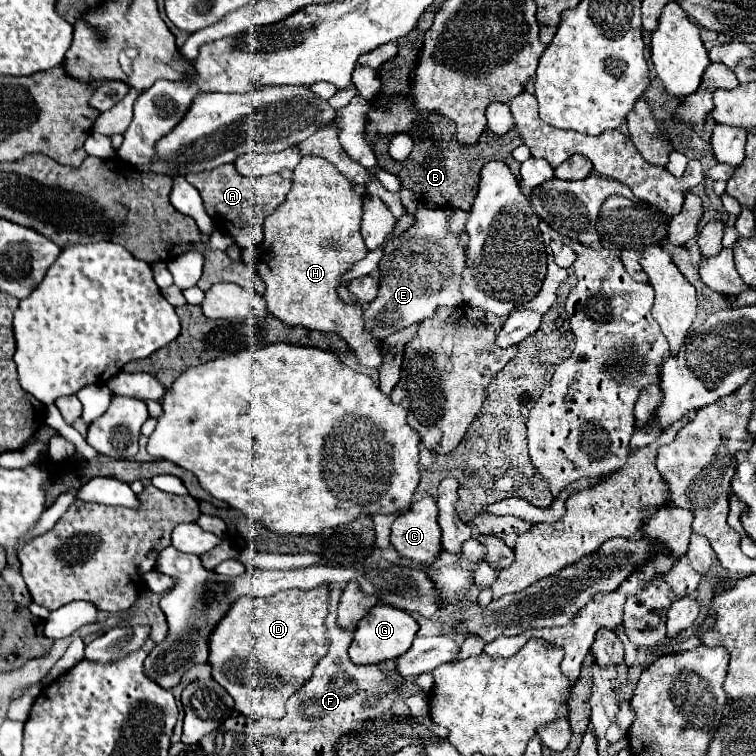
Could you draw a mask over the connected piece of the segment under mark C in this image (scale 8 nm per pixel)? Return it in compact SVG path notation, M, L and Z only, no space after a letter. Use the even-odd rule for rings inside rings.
M433 498L415 502L409 512L395 518L391 526L391 546L401 558L431 564L441 552L441 528L437 524L437 504Z

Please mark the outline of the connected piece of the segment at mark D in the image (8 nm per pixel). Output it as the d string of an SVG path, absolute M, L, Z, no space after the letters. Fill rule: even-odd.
M317 586L307 592L283 590L264 598L243 596L229 606L227 614L209 636L207 662L211 664L213 680L233 696L239 712L249 718L285 716L287 698L311 678L315 664L327 654L327 606L327 586ZM233 662L235 666L237 662L253 662L257 674L251 674L251 670L237 670Z

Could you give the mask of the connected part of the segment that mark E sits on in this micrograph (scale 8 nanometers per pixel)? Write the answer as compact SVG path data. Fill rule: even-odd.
M419 204L415 210L417 222L385 244L385 254L379 262L379 296L373 304L363 308L365 328L373 332L377 340L419 324L435 314L439 306L461 306L461 272L465 270L465 250L457 236L451 236L445 228L445 220L451 216L449 208Z

